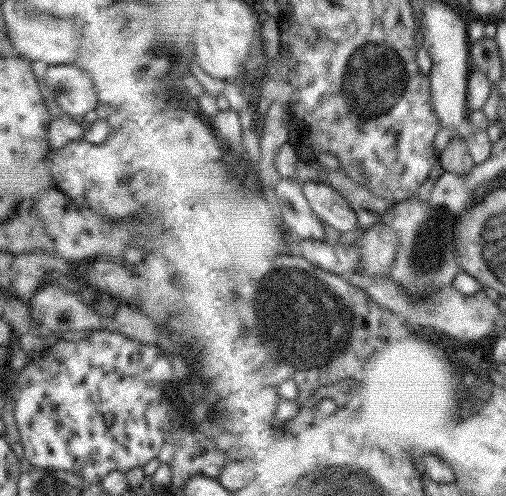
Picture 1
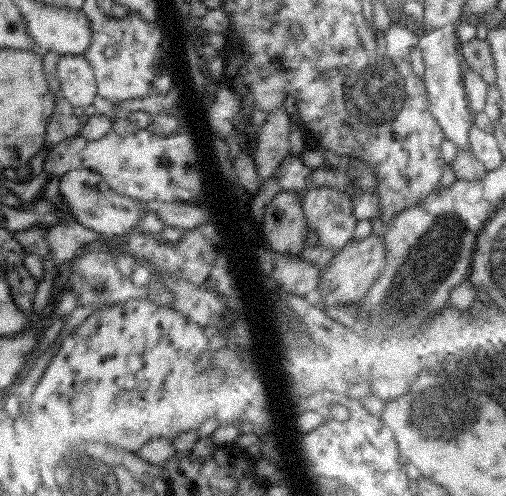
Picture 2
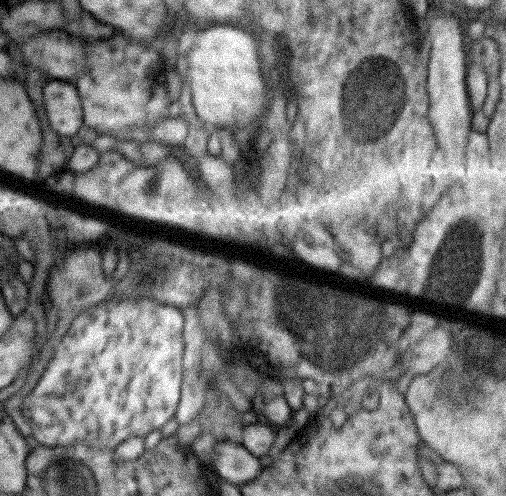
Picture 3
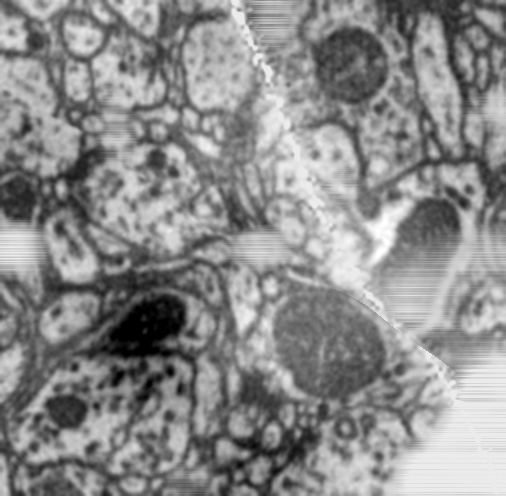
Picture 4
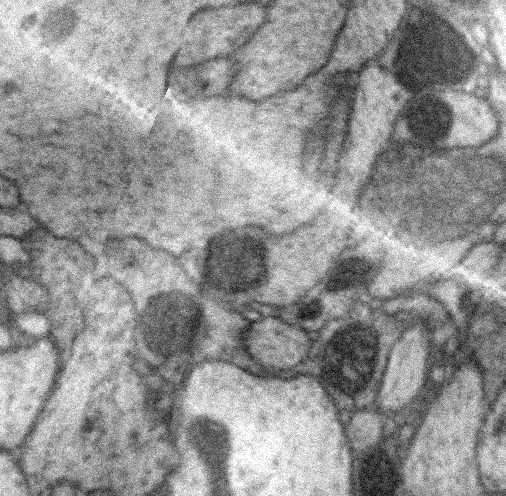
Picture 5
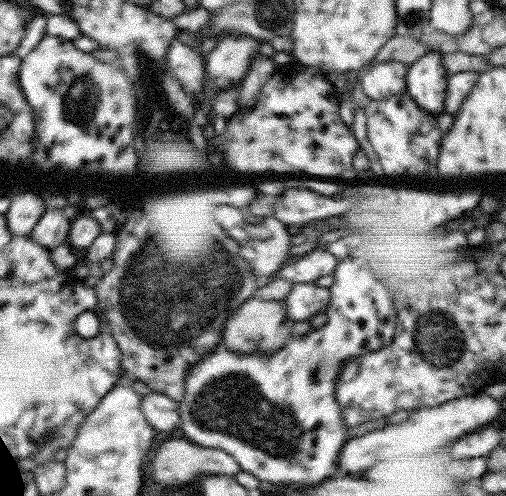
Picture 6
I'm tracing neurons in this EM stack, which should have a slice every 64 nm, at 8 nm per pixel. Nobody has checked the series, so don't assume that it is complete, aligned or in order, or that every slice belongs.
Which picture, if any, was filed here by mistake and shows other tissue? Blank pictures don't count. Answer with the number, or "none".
5

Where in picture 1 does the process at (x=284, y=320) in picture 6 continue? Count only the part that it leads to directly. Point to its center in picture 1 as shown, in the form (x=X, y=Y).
(x=378, y=246)

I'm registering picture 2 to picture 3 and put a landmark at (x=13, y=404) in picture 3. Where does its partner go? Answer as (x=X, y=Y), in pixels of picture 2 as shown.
(x=13, y=405)

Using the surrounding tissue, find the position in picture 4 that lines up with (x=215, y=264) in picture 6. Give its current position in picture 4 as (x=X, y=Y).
(x=315, y=313)

